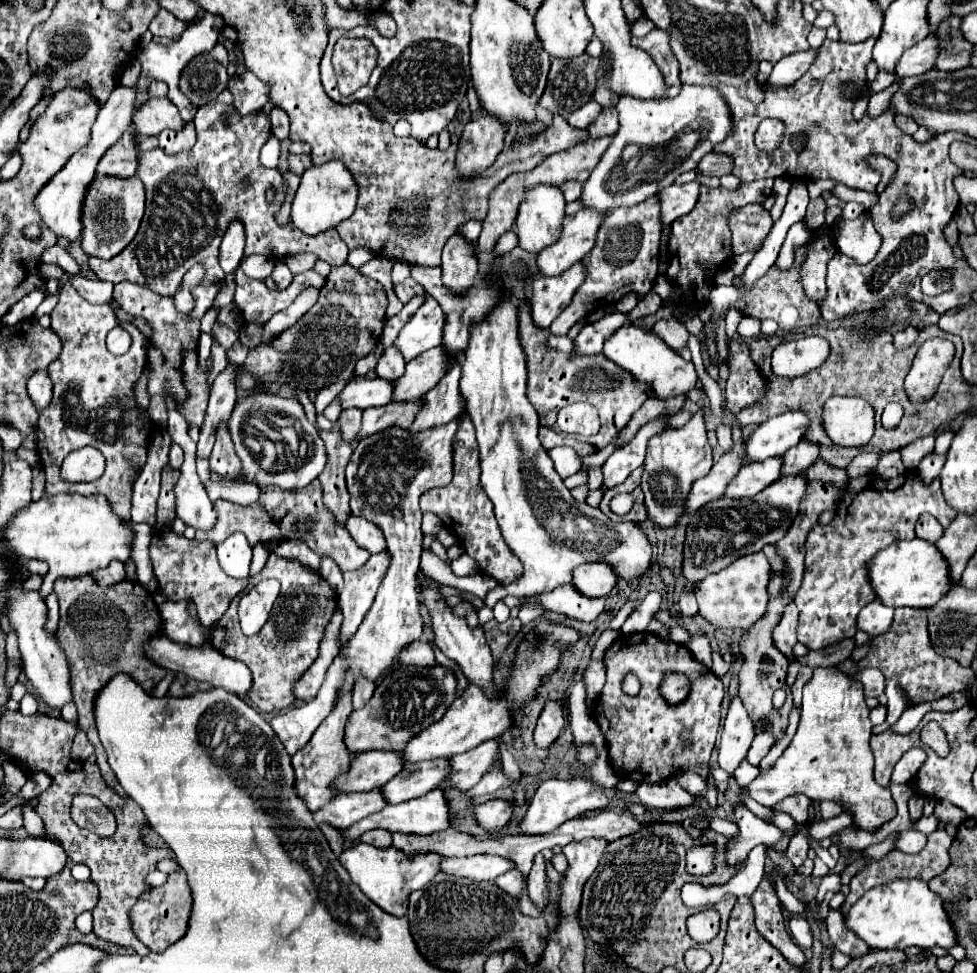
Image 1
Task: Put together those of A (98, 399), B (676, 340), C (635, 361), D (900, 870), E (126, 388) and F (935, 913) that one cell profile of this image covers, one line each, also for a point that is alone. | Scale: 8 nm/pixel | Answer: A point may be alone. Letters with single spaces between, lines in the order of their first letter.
A E
B
C
D
F

